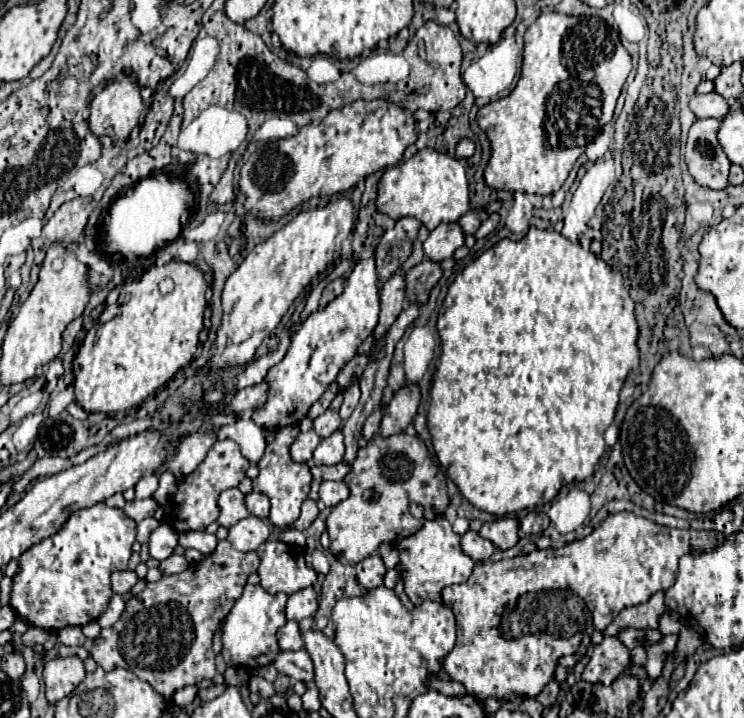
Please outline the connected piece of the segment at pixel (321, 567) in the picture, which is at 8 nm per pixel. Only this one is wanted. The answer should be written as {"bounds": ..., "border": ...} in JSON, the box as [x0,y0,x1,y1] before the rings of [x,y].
{"bounds":[306,550,330,574],"border":[[[306,550],[306,564],[310,568],[314,568],[316,572],[320,574],[326,574],[330,570],[330,564],[328,564],[328,558],[324,556],[324,552],[320,550]]]}

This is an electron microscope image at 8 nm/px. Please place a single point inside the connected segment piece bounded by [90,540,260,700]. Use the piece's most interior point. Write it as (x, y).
(164, 635)

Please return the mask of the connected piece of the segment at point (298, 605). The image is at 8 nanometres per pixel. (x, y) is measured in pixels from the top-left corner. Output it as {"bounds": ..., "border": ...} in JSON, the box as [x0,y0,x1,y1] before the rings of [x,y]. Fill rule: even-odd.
{"bounds":[286,588,318,622],"border":[[[304,588],[304,590],[288,596],[288,604],[286,604],[286,618],[288,620],[300,622],[302,618],[314,616],[316,610],[318,610],[318,596],[316,596],[314,588]]]}

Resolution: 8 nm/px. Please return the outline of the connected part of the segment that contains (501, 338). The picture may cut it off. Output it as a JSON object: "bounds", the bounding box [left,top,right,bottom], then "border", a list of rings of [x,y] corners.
{"bounds":[428,228,638,516],"border":[[[530,228],[522,240],[504,238],[468,264],[448,286],[448,294],[438,314],[438,334],[442,340],[442,354],[438,358],[436,378],[430,388],[428,430],[434,434],[434,450],[448,476],[454,480],[462,496],[478,510],[496,516],[506,516],[524,508],[542,506],[552,500],[562,484],[582,482],[594,474],[600,456],[606,450],[604,430],[612,424],[618,406],[620,388],[632,368],[638,368],[638,324],[634,318],[634,302],[624,288],[618,266],[606,264],[594,252],[570,242],[556,230]]]}

